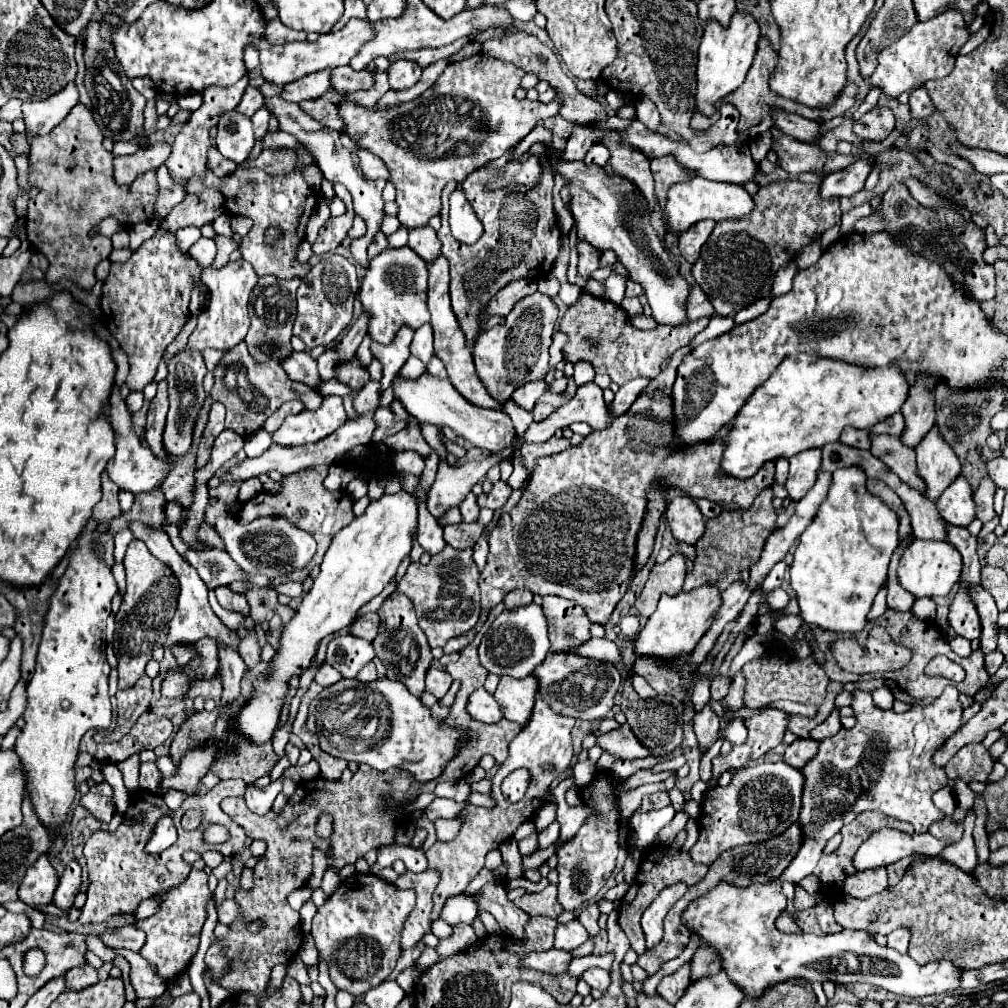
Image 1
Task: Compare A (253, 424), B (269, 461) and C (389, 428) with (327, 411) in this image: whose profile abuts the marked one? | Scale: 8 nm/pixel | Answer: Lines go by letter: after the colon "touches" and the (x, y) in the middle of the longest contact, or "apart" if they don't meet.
A: touches (316, 408)
B: touches (311, 442)
C: apart

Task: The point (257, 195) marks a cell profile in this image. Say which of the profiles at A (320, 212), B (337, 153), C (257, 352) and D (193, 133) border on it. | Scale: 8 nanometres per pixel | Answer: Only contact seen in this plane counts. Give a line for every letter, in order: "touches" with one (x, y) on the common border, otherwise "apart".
A: touches (309, 219)
B: touches (309, 150)
C: touches (279, 278)
D: touches (196, 177)

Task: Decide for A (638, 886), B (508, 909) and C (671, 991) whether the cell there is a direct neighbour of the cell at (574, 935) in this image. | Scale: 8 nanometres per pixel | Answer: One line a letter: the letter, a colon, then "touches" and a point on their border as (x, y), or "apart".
A: apart
B: apart
C: apart

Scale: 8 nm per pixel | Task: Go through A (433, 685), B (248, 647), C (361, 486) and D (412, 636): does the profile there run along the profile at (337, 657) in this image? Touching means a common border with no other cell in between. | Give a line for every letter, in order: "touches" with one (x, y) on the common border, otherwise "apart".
A: apart
B: apart
C: apart
D: touches (373, 649)

